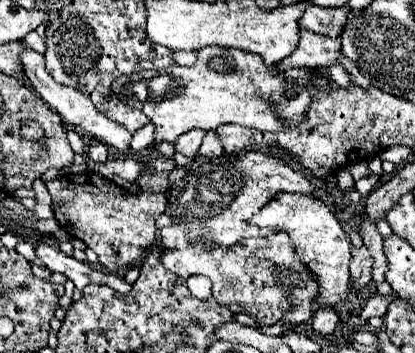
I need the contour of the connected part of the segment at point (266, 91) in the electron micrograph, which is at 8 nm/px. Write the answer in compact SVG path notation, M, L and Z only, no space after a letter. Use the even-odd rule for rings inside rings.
M224 47L202 49L192 67L174 65L168 67L168 71L122 75L114 81L114 91L128 103L128 107L136 107L150 117L156 125L156 143L164 139L176 141L182 133L192 129L216 131L226 123L262 131L298 127L312 103L312 89L298 85L294 77L288 77L276 67L266 67L260 55Z

